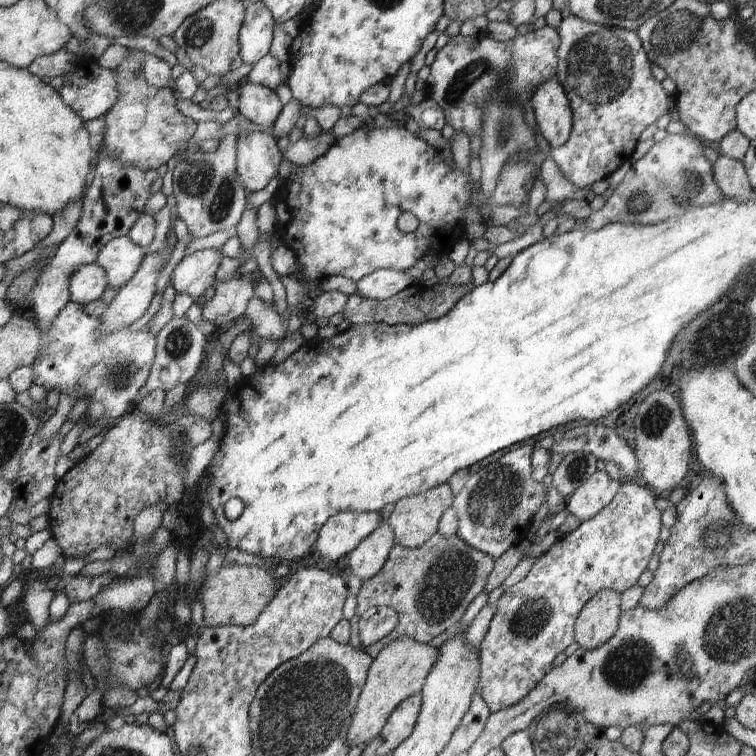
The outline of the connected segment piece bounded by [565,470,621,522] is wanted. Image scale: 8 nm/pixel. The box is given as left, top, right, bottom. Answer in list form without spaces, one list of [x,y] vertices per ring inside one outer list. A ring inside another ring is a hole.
[[[596,470],[565,500],[566,508],[580,522],[590,520],[614,500],[620,486],[605,470]]]

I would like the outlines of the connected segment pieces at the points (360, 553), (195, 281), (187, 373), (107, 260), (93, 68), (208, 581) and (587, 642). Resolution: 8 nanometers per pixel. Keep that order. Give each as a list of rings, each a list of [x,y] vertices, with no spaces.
[[[384,522],[347,554],[348,573],[356,574],[361,580],[376,576],[388,560],[390,549],[394,545],[395,536],[392,527],[388,522]]]
[[[202,249],[190,252],[176,265],[171,276],[176,296],[186,295],[199,303],[208,287],[215,282],[214,273],[223,258],[220,251]]]
[[[171,318],[170,322],[160,330],[158,334],[156,345],[156,356],[154,356],[154,364],[140,392],[140,401],[144,399],[149,392],[154,390],[168,391],[180,384],[188,384],[190,378],[192,378],[198,371],[201,370],[203,365],[204,354],[206,345],[209,339],[206,338],[203,330],[200,330],[194,322],[186,320],[186,318]]]
[[[128,235],[110,240],[100,249],[94,264],[104,270],[106,290],[118,292],[128,284],[141,266],[147,250],[134,244]]]
[[[83,58],[81,62],[76,62],[74,70],[62,74],[62,78],[63,84],[58,94],[64,100],[64,104],[72,108],[82,120],[94,120],[94,118],[104,116],[118,98],[116,74],[114,71],[102,68],[92,58]]]
[[[226,564],[204,579],[201,592],[204,605],[203,626],[250,626],[276,596],[276,580],[258,565]]]
[[[604,589],[582,607],[575,622],[575,641],[586,650],[600,648],[616,634],[622,608],[621,593]]]

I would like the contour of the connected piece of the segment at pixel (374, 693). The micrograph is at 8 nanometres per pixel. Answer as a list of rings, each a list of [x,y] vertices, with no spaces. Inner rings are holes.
[[[404,637],[393,640],[380,649],[378,656],[373,659],[367,674],[366,684],[362,687],[353,720],[347,732],[346,744],[349,747],[368,746],[376,738],[388,717],[396,707],[406,698],[421,692],[432,664],[440,656],[438,649],[430,644],[422,644]]]

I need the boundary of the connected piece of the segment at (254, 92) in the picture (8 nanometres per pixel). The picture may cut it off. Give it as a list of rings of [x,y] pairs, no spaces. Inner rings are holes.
[[[245,80],[237,88],[239,92],[238,112],[270,133],[272,124],[276,122],[283,108],[276,91]]]

